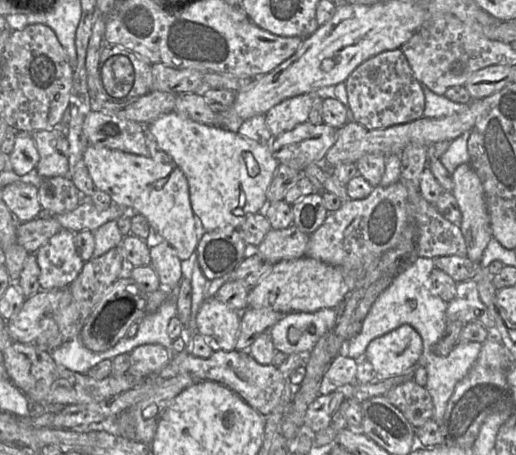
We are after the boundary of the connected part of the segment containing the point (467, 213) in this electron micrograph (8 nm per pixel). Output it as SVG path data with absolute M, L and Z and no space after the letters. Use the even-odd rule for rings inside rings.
M469 163L459 165L452 173L452 194L462 219L459 224L467 246L467 258L480 263L492 236L490 217L483 185Z

